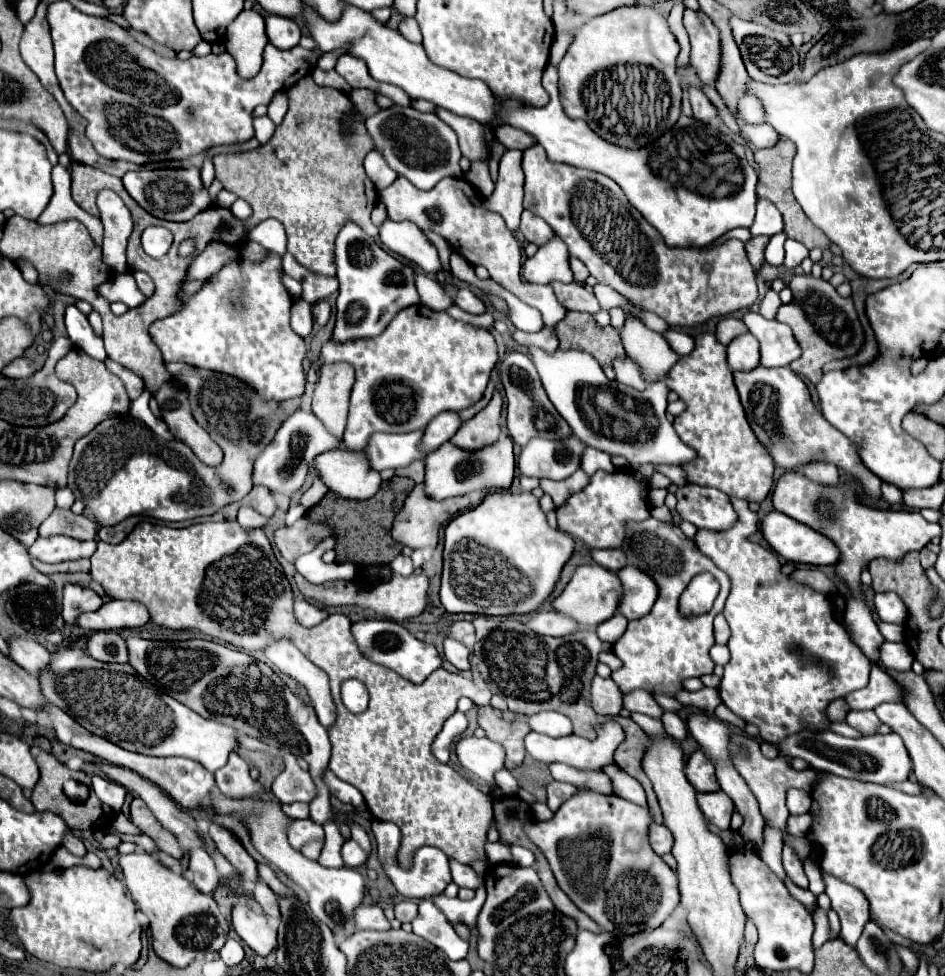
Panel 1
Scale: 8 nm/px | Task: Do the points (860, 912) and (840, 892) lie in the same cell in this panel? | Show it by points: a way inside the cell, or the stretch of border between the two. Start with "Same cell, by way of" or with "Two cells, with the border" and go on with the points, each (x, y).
Same cell, by way of (853, 900)

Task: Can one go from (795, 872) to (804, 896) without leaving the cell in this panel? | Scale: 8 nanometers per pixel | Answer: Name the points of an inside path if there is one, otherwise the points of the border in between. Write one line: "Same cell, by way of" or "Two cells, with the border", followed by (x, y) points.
Two cells, with the border (787, 880), (790, 880), (792, 883), (794, 883), (794, 885), (797, 885), (802, 889), (808, 889)

